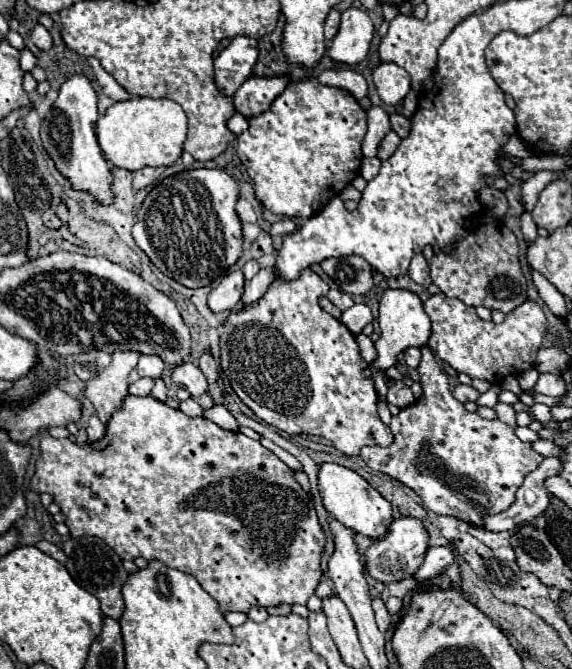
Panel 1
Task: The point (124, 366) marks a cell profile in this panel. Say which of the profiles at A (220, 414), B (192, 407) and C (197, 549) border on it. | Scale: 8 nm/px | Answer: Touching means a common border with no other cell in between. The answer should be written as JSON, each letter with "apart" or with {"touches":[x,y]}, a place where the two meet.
{"A":"apart","B":"apart","C":{"touches":[117,409]}}

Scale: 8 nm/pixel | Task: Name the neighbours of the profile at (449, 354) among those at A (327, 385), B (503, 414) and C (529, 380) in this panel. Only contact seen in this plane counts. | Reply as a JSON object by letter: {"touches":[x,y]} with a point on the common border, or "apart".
{"A":"apart","B":"apart","C":{"touches":[524,371]}}

